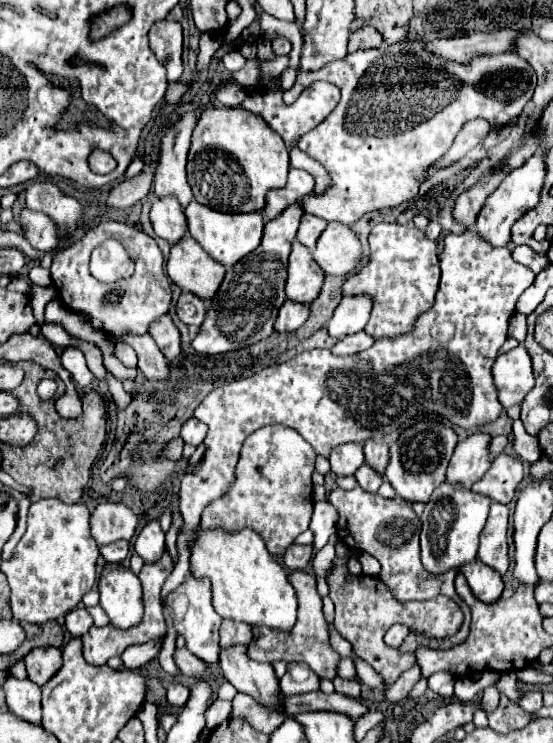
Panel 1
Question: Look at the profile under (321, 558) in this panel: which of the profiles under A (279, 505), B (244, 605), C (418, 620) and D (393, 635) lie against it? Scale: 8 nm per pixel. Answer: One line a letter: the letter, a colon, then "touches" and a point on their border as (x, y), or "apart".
A: apart
B: apart
C: touches (327, 576)
D: apart

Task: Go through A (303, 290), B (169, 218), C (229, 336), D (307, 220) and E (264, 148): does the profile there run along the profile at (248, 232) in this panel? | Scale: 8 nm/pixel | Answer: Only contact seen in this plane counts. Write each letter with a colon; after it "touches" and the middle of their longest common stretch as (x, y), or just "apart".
A: apart
B: touches (186, 220)
C: touches (250, 251)
D: apart
E: touches (223, 211)

